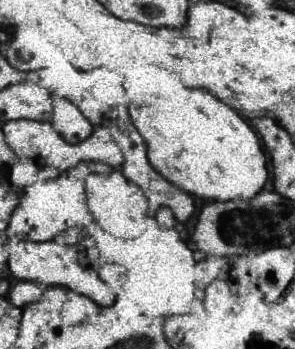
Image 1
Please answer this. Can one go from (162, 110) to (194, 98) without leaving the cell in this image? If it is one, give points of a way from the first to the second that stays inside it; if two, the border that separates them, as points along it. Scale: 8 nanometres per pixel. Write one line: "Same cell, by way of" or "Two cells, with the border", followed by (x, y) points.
Same cell, by way of (180, 110)

